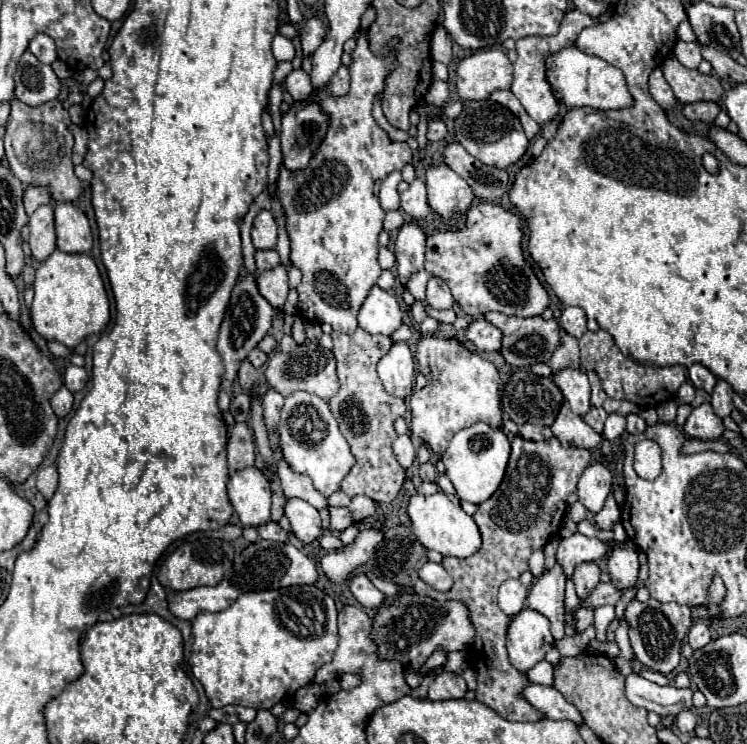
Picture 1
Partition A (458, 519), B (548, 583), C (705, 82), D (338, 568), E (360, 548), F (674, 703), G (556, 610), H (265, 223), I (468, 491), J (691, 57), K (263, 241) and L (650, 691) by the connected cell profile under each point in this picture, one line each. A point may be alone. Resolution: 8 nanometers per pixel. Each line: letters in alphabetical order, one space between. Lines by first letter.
A
B G
C
D E
F L
H K
I
J

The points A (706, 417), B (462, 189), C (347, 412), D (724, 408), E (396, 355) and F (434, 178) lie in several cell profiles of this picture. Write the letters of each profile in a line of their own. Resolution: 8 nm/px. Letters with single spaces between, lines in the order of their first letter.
A
B F
C
D
E

